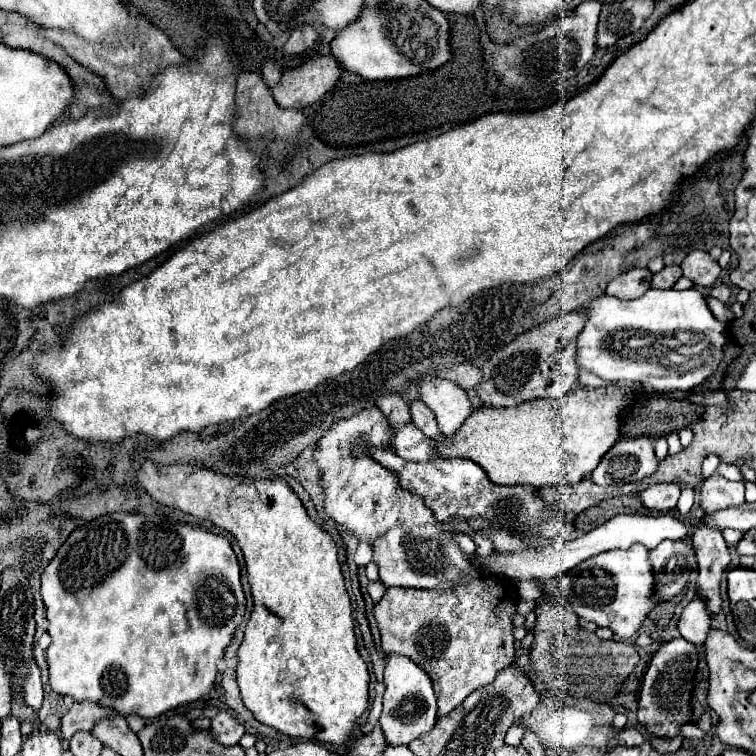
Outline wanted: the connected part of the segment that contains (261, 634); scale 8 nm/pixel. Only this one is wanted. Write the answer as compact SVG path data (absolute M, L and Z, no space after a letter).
M149 460L141 464L137 478L147 494L159 504L181 510L199 520L209 520L229 532L241 546L253 594L253 612L245 628L245 638L237 650L237 684L241 688L245 708L251 710L261 724L267 724L291 738L349 746L355 740L357 720L369 708L369 672L357 652L351 600L345 590L345 580L337 560L337 544L331 534L321 530L309 518L305 506L285 482L239 482L239 478L221 476L213 470L183 464L155 466Z

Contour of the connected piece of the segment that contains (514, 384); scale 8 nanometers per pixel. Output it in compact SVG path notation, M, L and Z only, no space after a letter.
M579 310L565 312L551 322L517 336L511 344L495 352L483 366L483 378L475 386L477 396L485 406L505 408L519 406L537 398L561 398L565 396L577 378L575 366L575 338L583 328L583 314Z

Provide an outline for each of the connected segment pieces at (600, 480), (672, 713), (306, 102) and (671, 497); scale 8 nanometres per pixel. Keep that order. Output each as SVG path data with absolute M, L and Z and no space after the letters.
M647 436L619 438L615 446L601 458L599 466L591 472L591 480L599 486L615 482L637 482L651 476L657 468L653 444Z
M675 638L667 644L663 644L653 660L649 662L649 668L643 676L641 682L641 692L639 692L639 710L637 710L637 720L639 724L657 736L667 736L673 738L677 736L677 728L683 722L691 722L691 706L689 706L689 696L693 688L693 674L697 668L697 648L687 642L685 638Z
M317 56L305 62L299 68L283 72L281 80L273 86L273 98L281 108L297 108L303 110L315 102L319 102L341 78L341 68L333 56Z
M651 484L645 488L639 498L645 508L655 510L655 512L669 512L677 506L681 488L679 484Z

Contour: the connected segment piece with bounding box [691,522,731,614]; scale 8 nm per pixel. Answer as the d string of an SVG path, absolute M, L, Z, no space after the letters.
M705 522L695 526L691 540L693 540L693 548L697 552L697 562L699 562L697 594L705 596L709 604L709 612L717 614L721 610L719 582L721 582L723 570L731 562L731 552L721 532L717 528L711 528Z

